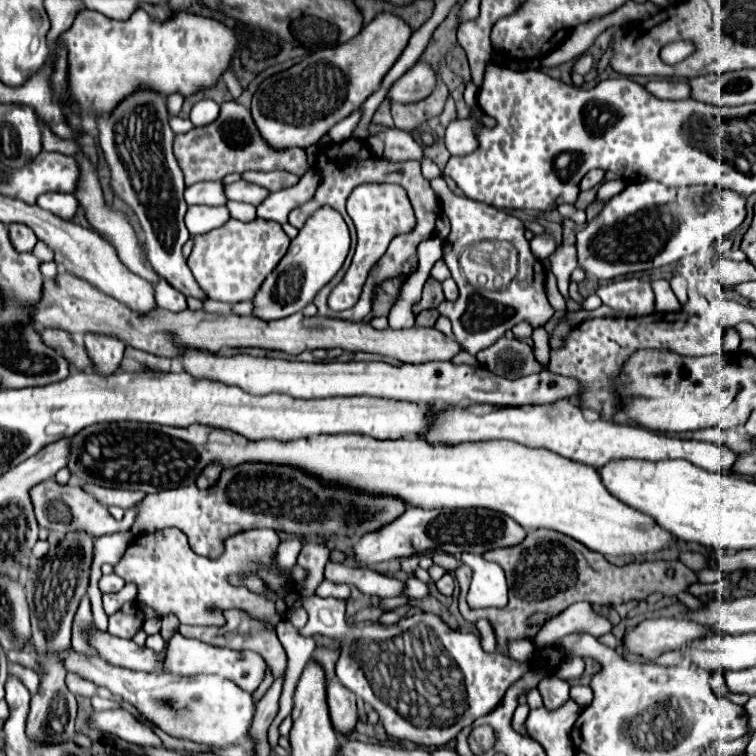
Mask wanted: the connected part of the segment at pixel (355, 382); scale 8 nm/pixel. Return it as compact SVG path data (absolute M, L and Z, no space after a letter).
M186 351L182 355L184 371L188 371L196 379L212 379L226 385L242 387L252 395L266 393L286 393L302 399L316 397L336 397L336 395L372 395L372 397L388 397L400 401L416 401L430 403L438 401L444 405L476 405L488 403L496 407L520 407L520 405L536 405L536 403L554 403L558 399L576 399L576 391L580 385L576 379L566 379L562 375L554 375L548 369L536 375L520 377L520 379L504 379L490 373L486 367L466 367L454 365L450 361L428 361L420 365L398 365L392 367L382 361L368 363L340 363L340 361L316 361L316 363L300 363L286 359L266 359L252 355L234 355L234 357L218 357L204 351Z

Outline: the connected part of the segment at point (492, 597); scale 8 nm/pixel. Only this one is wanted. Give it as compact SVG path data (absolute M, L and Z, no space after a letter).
M462 553L462 563L472 569L468 591L470 607L504 607L508 603L508 587L502 567L472 553Z

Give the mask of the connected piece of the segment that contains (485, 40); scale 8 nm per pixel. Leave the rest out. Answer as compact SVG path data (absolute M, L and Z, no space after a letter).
M464 21L458 27L458 43L468 55L472 79L480 87L484 65L492 55L492 43L490 43L490 29L492 25L480 25L478 21Z

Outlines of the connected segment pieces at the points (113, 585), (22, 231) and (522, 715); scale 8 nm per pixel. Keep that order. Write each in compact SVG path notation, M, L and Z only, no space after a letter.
M116 573L102 575L102 579L98 581L98 587L102 593L118 593L124 587L124 579L120 579Z
M12 223L12 225L10 225L10 241L12 241L14 249L20 251L20 253L32 251L34 245L38 243L34 231L32 231L30 227L20 225L20 223Z
M520 701L520 703L518 703L518 707L516 707L516 711L514 711L514 719L512 719L512 725L514 725L514 729L516 729L518 733L522 733L522 735L528 735L526 727L524 727L526 715L528 715L528 705L526 705L524 701Z

